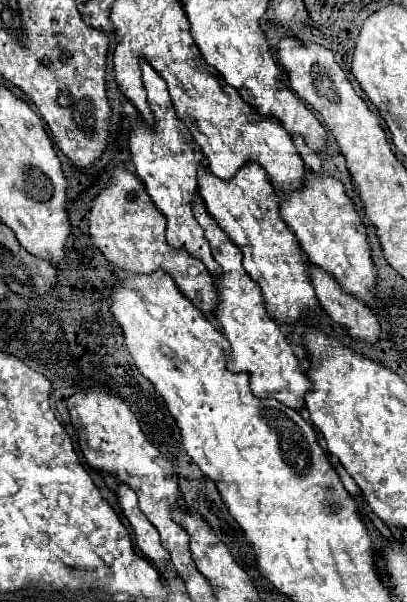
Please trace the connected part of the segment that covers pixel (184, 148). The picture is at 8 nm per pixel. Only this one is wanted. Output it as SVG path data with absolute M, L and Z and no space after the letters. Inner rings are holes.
M140 60L142 66L142 78L148 92L148 104L152 108L152 114L156 118L154 126L146 126L142 120L138 120L134 126L136 130L130 134L130 152L132 162L136 166L138 176L142 178L146 192L150 194L152 202L160 212L166 216L166 240L172 248L186 250L190 256L202 260L202 264L208 268L212 276L220 276L220 266L212 258L210 244L204 238L204 230L196 222L192 214L192 198L198 192L198 168L202 166L204 154L198 148L198 144L192 140L192 134L186 126L178 120L166 82L158 76L158 72L148 66L148 62Z

